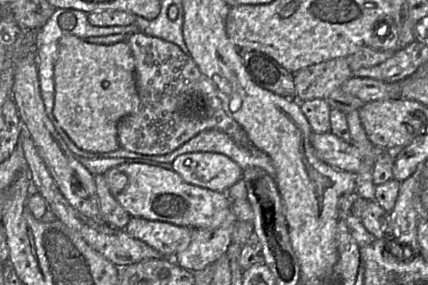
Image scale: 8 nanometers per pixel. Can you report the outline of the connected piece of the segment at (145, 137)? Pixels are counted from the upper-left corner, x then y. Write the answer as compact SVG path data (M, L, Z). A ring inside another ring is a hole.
M141 32L128 35L128 43L135 61L136 87L140 99L139 109L119 120L116 126L120 147L142 155L164 155L182 146L201 131L215 129L227 134L237 145L254 147L246 131L224 111L209 80L201 73L189 54L168 41Z

